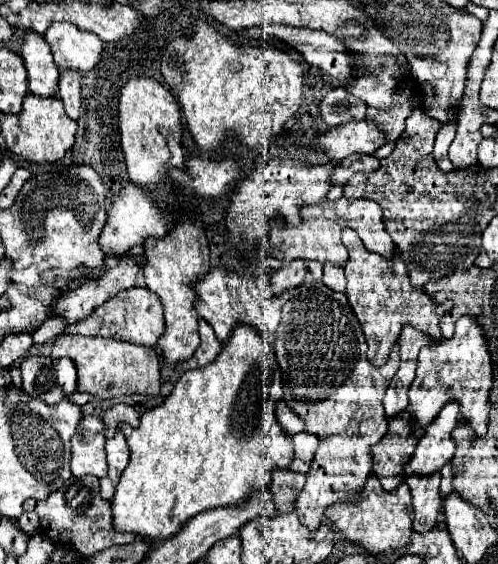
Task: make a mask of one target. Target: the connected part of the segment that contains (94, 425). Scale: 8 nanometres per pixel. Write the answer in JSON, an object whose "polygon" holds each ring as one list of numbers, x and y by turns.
{"polygon":[[83,417,75,437,71,439,71,471,75,477,107,475,105,435,99,417]]}

